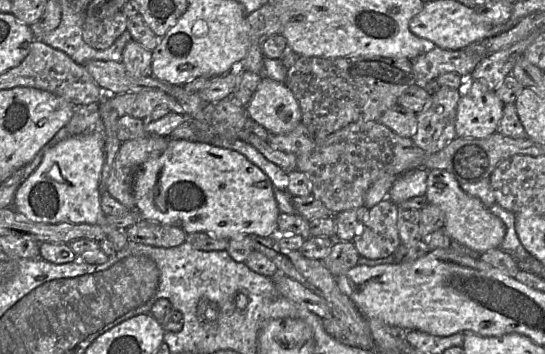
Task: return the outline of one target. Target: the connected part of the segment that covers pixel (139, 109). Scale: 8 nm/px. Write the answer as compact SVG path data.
M160 90L126 93L108 97L111 106L116 110L119 117L128 115L143 121L160 104L166 105L170 112L186 116L179 102Z

